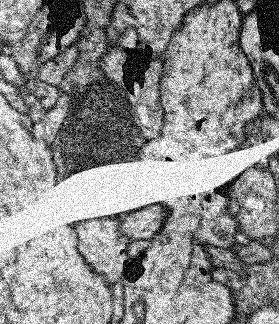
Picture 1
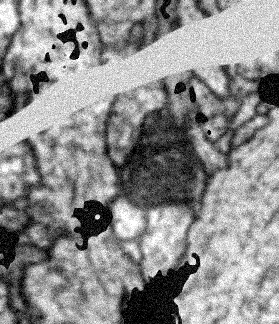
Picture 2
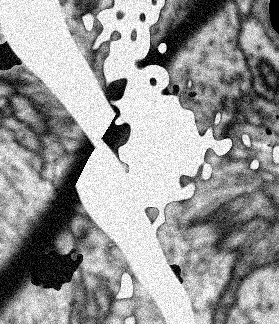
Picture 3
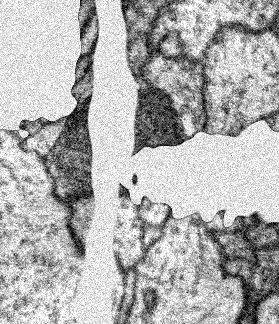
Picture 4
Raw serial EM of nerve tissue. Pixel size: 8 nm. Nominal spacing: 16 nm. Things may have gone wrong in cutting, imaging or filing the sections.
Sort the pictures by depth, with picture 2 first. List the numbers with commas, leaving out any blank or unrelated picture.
2, 3, 1, 4

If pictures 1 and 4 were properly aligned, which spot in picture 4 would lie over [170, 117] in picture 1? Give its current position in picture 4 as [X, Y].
[211, 123]

